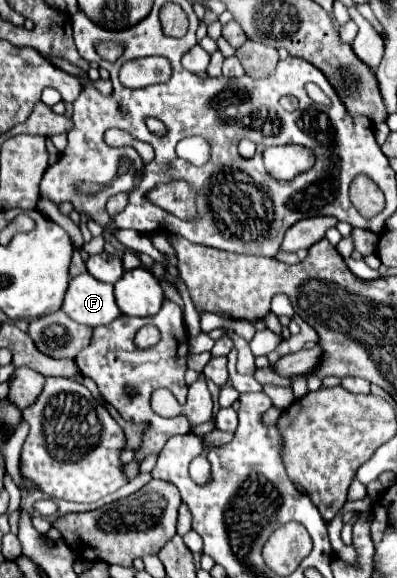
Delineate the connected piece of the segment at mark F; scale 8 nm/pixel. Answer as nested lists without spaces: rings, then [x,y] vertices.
[[[82,273],[70,281],[62,309],[74,321],[88,327],[108,325],[122,315],[114,301],[114,287],[92,279],[88,273]]]

